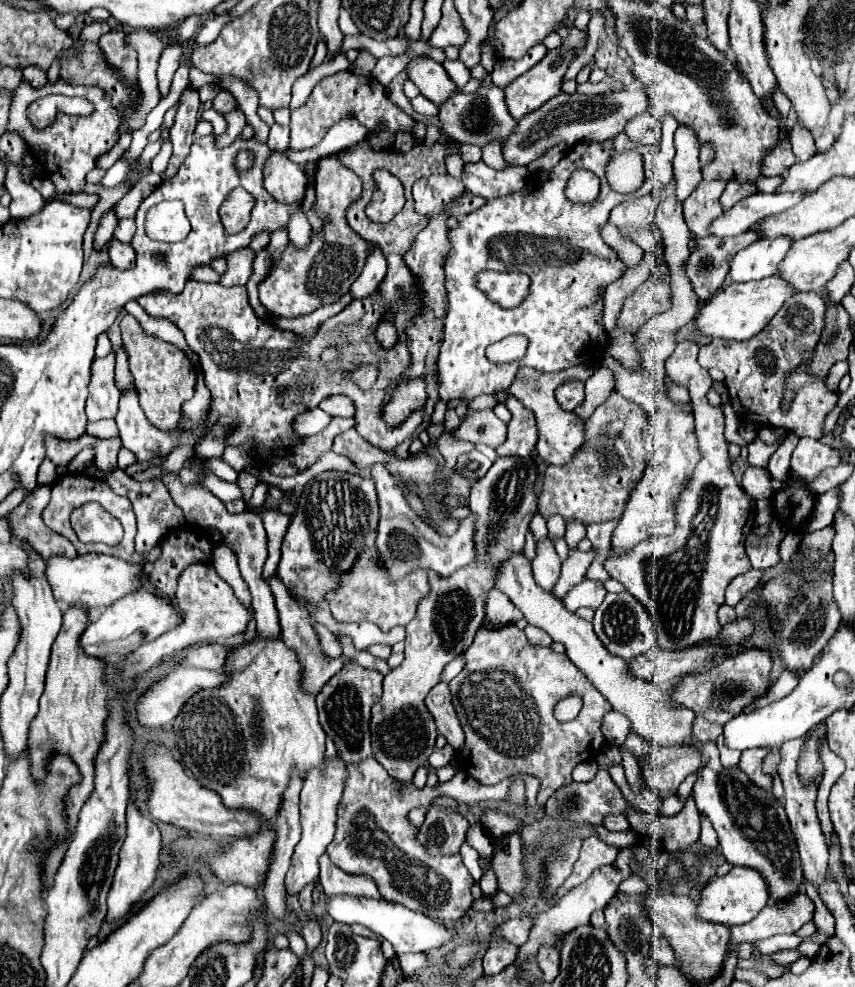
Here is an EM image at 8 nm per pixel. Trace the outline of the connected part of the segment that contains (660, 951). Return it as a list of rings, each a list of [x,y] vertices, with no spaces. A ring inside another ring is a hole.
[[[661,942],[650,943],[650,957],[657,963],[663,965],[676,966],[676,959],[674,957],[674,950],[672,948],[661,948],[670,947]]]

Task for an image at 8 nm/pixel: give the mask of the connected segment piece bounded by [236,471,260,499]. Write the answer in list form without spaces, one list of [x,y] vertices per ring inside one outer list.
[[[243,471],[243,476],[238,476],[236,483],[238,483],[238,487],[242,489],[242,493],[244,493],[244,499],[250,499],[252,497],[252,491],[254,491],[254,487],[260,482],[260,480],[253,476],[250,473]]]

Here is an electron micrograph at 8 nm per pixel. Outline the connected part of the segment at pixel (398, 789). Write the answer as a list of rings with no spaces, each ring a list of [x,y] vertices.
[[[366,759],[360,765],[348,765],[348,777],[344,783],[344,793],[338,803],[336,835],[328,845],[326,853],[332,863],[350,875],[368,875],[374,879],[382,899],[388,903],[404,905],[412,911],[424,913],[432,921],[456,923],[472,907],[472,877],[464,867],[460,855],[428,855],[426,847],[418,843],[418,827],[408,821],[408,811],[412,807],[430,805],[438,795],[456,795],[458,801],[472,803],[484,799],[504,801],[514,779],[522,779],[526,787],[526,803],[532,805],[540,781],[528,773],[516,773],[504,779],[500,785],[484,787],[476,779],[466,777],[458,771],[450,781],[438,783],[438,787],[418,789],[414,783],[398,783],[392,779],[376,759]]]

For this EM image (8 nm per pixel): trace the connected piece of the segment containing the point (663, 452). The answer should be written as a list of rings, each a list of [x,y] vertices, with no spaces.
[[[666,401],[664,405],[660,405],[660,409],[656,409],[654,417],[652,417],[654,425],[652,425],[652,433],[654,433],[654,451],[648,459],[648,465],[644,469],[642,479],[638,481],[636,489],[632,491],[630,499],[628,499],[628,507],[618,523],[618,527],[614,529],[612,535],[612,545],[616,547],[616,551],[622,555],[624,551],[632,549],[636,543],[652,537],[652,533],[656,535],[670,535],[674,531],[674,503],[676,503],[676,495],[680,495],[680,491],[684,489],[684,483],[688,481],[688,475],[692,475],[696,463],[700,461],[700,453],[696,447],[696,433],[694,433],[694,413],[692,413],[692,403],[684,403],[678,405],[674,401]]]

